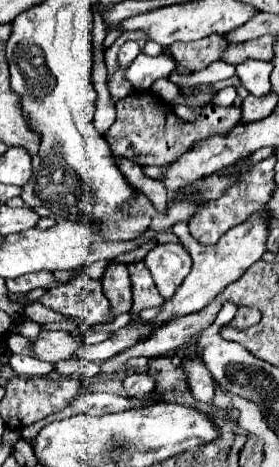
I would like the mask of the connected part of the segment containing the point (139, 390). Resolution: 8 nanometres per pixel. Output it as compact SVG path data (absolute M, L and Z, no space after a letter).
M135 373L125 377L125 391L129 397L141 397L155 391L155 379L149 373Z

